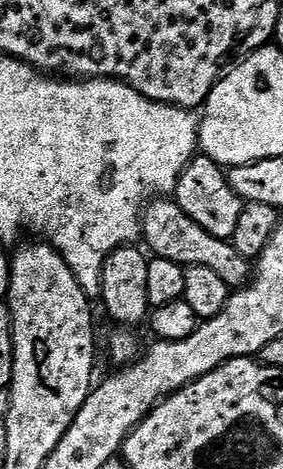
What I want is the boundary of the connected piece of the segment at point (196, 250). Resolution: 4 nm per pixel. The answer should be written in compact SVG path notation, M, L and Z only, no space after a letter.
M161 196L150 201L141 215L141 233L143 242L152 253L159 258L166 258L180 266L202 266L212 268L227 280L230 288L240 288L250 281L251 262L250 259L239 256L235 252L232 241L211 236L211 232L203 232L191 216L179 208L179 204L172 197Z

